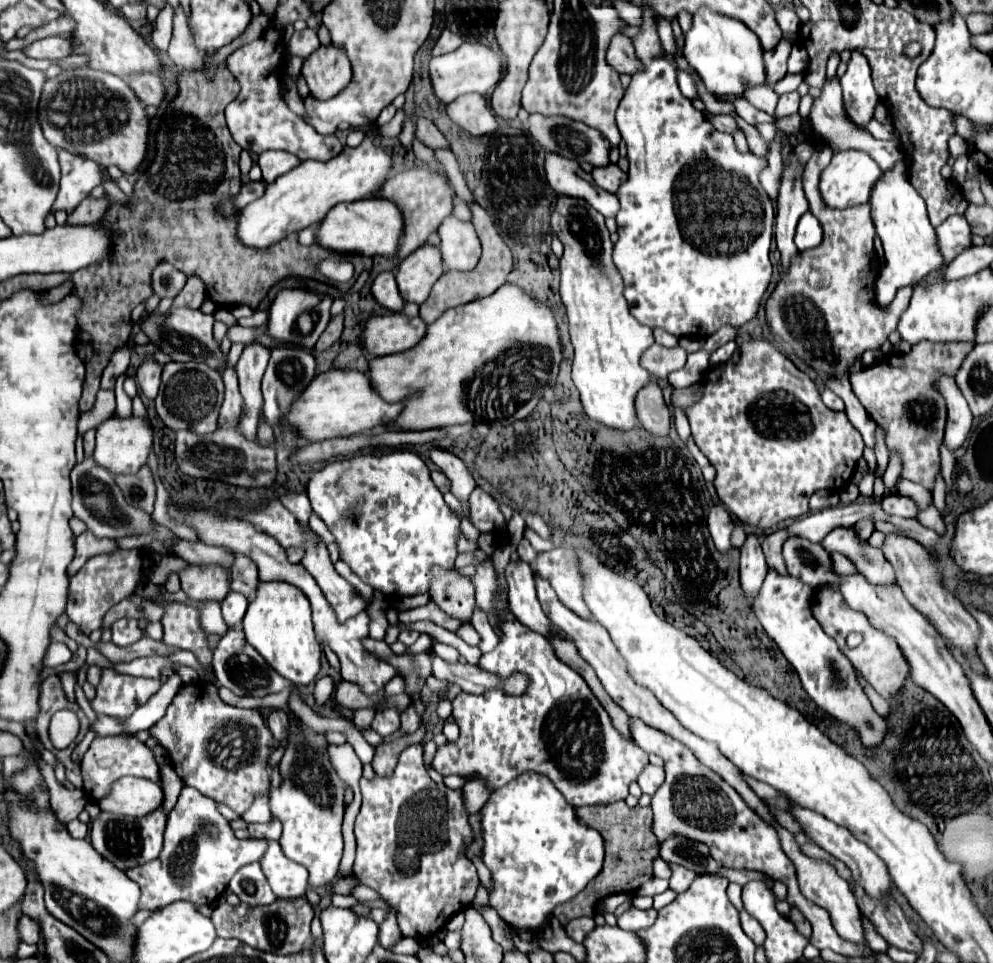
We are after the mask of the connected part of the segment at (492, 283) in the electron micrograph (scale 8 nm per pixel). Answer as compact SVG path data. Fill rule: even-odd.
M471 206L471 212L473 212L473 226L477 230L477 236L481 240L481 246L483 246L483 254L481 254L481 260L479 264L475 266L475 270L471 272L445 272L433 286L429 298L421 304L421 316L423 320L427 320L427 324L435 322L443 312L447 312L449 308L455 308L455 306L461 306L461 304L467 304L475 298L483 298L487 294L493 294L499 286L503 286L507 282L507 276L513 268L513 256L511 256L511 250L507 246L507 242L501 238L495 222L491 220L491 216L481 208L481 206Z

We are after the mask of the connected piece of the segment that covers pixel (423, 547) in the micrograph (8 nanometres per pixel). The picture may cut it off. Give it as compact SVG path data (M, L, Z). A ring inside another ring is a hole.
M403 450L387 456L353 456L345 460L333 460L321 470L311 472L307 496L313 512L335 536L341 560L349 564L349 568L363 582L387 598L405 598L429 592L431 568L441 566L449 570L455 564L455 538L459 534L459 520L445 504L443 494L435 488L425 462L413 452Z

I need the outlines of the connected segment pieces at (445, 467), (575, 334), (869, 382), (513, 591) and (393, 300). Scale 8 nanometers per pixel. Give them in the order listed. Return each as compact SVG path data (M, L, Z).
M431 448L431 460L433 464L437 464L441 468L441 472L449 478L451 482L451 494L461 502L465 518L469 518L469 510L467 510L467 500L471 496L471 492L475 490L475 480L469 474L467 466L463 464L463 460L459 460L457 456L453 456L451 452L445 450L437 450Z
M559 196L551 228L565 246L559 260L561 300L567 308L569 334L575 348L573 382L581 394L583 410L601 426L631 432L639 426L635 396L651 382L639 360L655 344L653 330L641 326L629 314L627 300L623 298L623 278L611 260L613 242L609 240L605 218L581 198Z
M923 340L909 354L887 354L877 364L851 374L855 396L877 426L883 428L889 452L899 454L903 460L901 478L917 482L927 490L933 490L941 470L939 446L947 422L947 406L943 394L937 390L937 380L941 376L955 376L973 346L967 342L939 344Z
M511 560L505 568L505 580L509 586L511 612L517 616L517 620L539 634L557 632L551 620L543 614L541 604L537 600L535 576L531 566L523 560Z
M385 270L381 272L375 280L373 280L373 286L371 286L371 292L375 296L375 300L379 304L383 304L385 308L389 308L391 312L399 312L403 310L403 298L397 290L397 282L395 282L395 276L391 270Z

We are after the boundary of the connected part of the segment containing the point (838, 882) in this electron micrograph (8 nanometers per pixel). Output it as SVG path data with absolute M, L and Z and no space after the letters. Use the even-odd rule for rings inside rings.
M777 826L777 832L779 832L779 838L781 838L781 846L783 846L783 852L791 858L791 862L795 864L797 868L797 878L799 878L799 888L801 888L801 894L815 902L817 906L825 908L831 916L831 922L837 930L839 936L843 936L843 940L851 942L851 944L859 944L859 946L867 946L867 940L865 940L865 928L863 928L863 918L861 918L861 910L857 908L857 900L853 896L853 892L849 890L849 884L847 880L843 880L835 868L827 862L819 862L819 860L813 860L813 858L807 858L801 854L797 842L793 840L793 834L787 832L785 828Z

